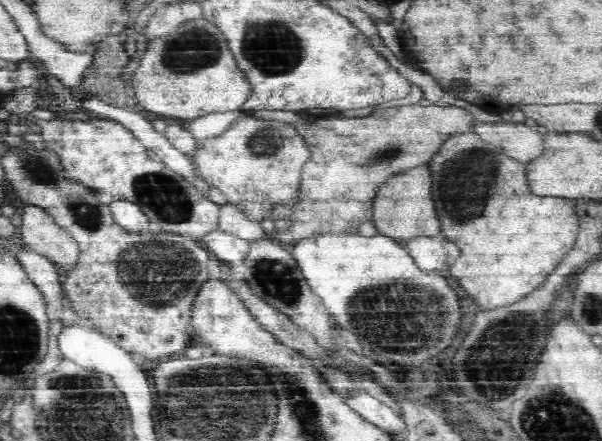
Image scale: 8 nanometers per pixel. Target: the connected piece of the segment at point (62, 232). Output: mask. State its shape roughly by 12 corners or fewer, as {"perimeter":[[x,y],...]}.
{"perimeter":[[22,209],[25,245],[57,265],[80,267],[77,239],[44,209]]}

